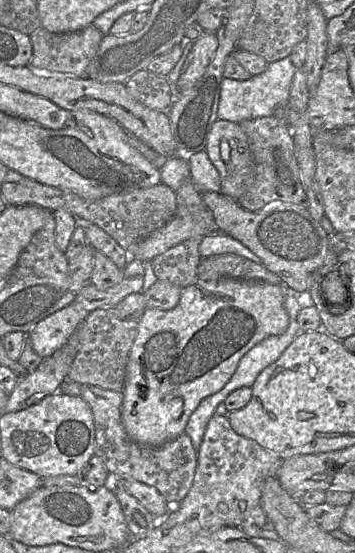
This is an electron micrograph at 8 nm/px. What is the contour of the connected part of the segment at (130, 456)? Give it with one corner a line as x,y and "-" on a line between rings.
80,385
80,396
90,406
95,427
95,455
110,473
110,480
132,479
155,487
171,504
179,504
192,487
198,452
191,438
183,433
159,446
142,445
129,437
121,421
123,390
114,391
98,386

